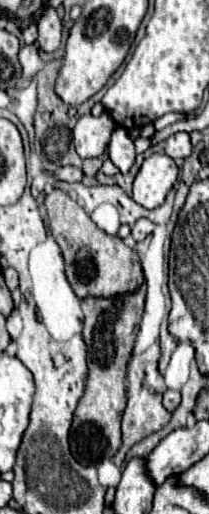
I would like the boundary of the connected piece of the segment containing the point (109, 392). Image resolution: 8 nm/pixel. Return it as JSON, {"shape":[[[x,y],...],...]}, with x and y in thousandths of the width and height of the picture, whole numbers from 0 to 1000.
{"shape":[[[684,549],[646,568],[560,572],[531,580],[397,580],[397,658],[426,673],[416,681],[416,708],[426,708],[426,739],[407,751],[407,767],[388,770],[359,821],[340,829],[330,860],[340,883],[397,907],[464,903],[474,895],[541,891],[579,872],[579,813],[589,798],[608,794],[608,767],[598,767],[598,735],[608,735],[608,704],[636,689],[675,619],[684,619],[684,591],[694,591],[694,564],[703,553]]]}

